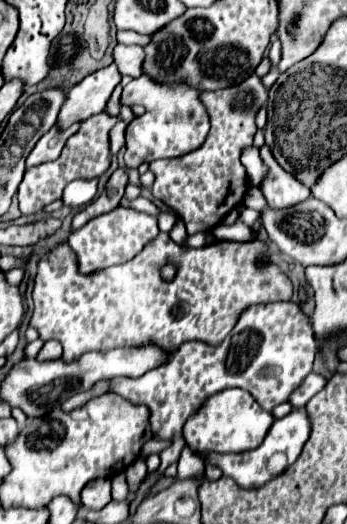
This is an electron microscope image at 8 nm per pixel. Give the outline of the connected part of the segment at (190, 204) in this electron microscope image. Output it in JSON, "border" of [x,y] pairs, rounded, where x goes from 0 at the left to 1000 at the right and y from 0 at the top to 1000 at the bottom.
{"border":[[[726,141],[686,164],[582,176],[576,191],[588,195],[611,233],[594,275],[582,275],[582,282],[548,290],[542,298],[432,309],[432,324],[450,336],[450,351],[438,355],[444,378],[473,385],[530,420],[542,450],[617,439],[651,416],[651,408],[634,408],[634,397],[651,389],[657,374],[686,378],[686,389],[663,389],[663,401],[703,385],[703,370],[715,363],[715,332],[692,309],[692,298],[703,282],[726,279],[738,256],[732,229],[744,210],[767,202],[772,172],[761,168],[755,153]]]}

